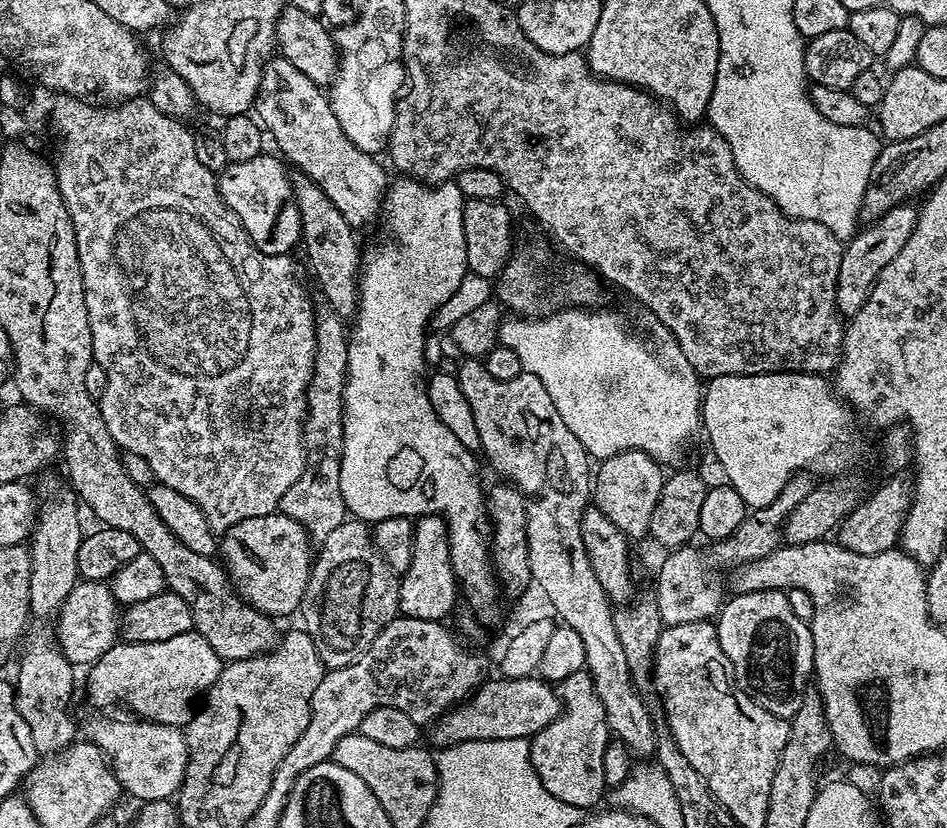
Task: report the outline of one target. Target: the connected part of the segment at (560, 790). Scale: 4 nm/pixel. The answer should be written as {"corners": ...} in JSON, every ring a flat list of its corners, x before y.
{"corners":[[587,671,570,674,570,678,561,680,559,684,555,685,555,689,562,705,560,713,558,718,554,718,554,722,550,722,550,726,538,730,538,734,531,737,530,762,534,766,542,786,546,786,546,790,550,790,550,794,554,794,554,798,558,798,558,802,566,802,581,810,592,807,595,809,597,807,595,804,606,793,603,780,603,754,606,753,610,741,606,710,602,710,602,702,594,690,592,678]]}

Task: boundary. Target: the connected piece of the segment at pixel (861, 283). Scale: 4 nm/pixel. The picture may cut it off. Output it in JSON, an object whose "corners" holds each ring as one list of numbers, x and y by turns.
{"corners":[[905,202,894,210,882,214,880,220,861,227,852,239,844,244,842,266,838,266,838,286,836,287,836,310,841,317,851,318,858,314,858,310,862,310,873,282,880,277,882,266,886,266,886,262,891,262,894,254,898,254,898,250,906,246,906,238,910,238,916,225,917,209,911,208,910,205,911,203]]}

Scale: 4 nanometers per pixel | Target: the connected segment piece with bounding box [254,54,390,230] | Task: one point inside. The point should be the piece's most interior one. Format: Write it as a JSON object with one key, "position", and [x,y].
{"position":[295,113]}

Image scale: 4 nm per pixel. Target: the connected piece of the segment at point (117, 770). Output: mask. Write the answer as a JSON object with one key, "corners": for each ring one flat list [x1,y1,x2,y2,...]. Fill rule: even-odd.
{"corners":[[100,714,97,720,89,722,87,739,103,750,121,789,136,802,172,800,180,791,188,765,183,731,169,724,155,724,153,720,111,720,108,716,111,715]]}

